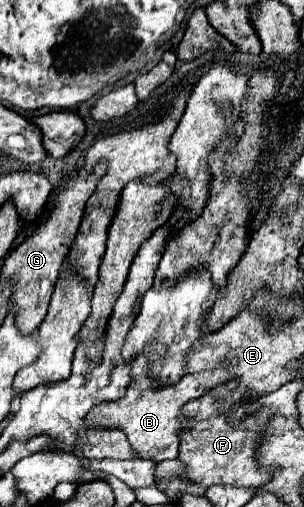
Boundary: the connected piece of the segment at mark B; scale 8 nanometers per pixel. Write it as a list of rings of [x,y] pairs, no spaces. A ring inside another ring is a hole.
[[[144,349],[134,361],[132,361],[132,385],[128,387],[124,399],[104,403],[100,407],[94,407],[88,415],[88,425],[90,427],[120,427],[124,429],[130,445],[136,449],[136,453],[142,459],[152,459],[156,463],[164,459],[176,459],[178,457],[178,445],[176,441],[182,431],[190,425],[188,417],[182,413],[182,407],[192,401],[202,397],[210,387],[226,383],[232,379],[232,371],[226,369],[226,365],[216,365],[214,369],[206,369],[200,373],[188,373],[184,375],[178,383],[166,383],[158,385],[152,377],[152,361],[150,361],[150,351]]]

